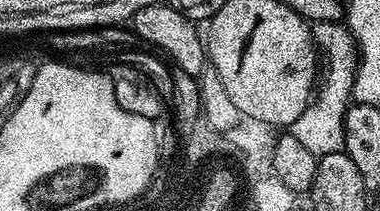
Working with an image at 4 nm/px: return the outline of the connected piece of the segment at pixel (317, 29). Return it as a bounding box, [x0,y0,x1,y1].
[291,22,359,156]

